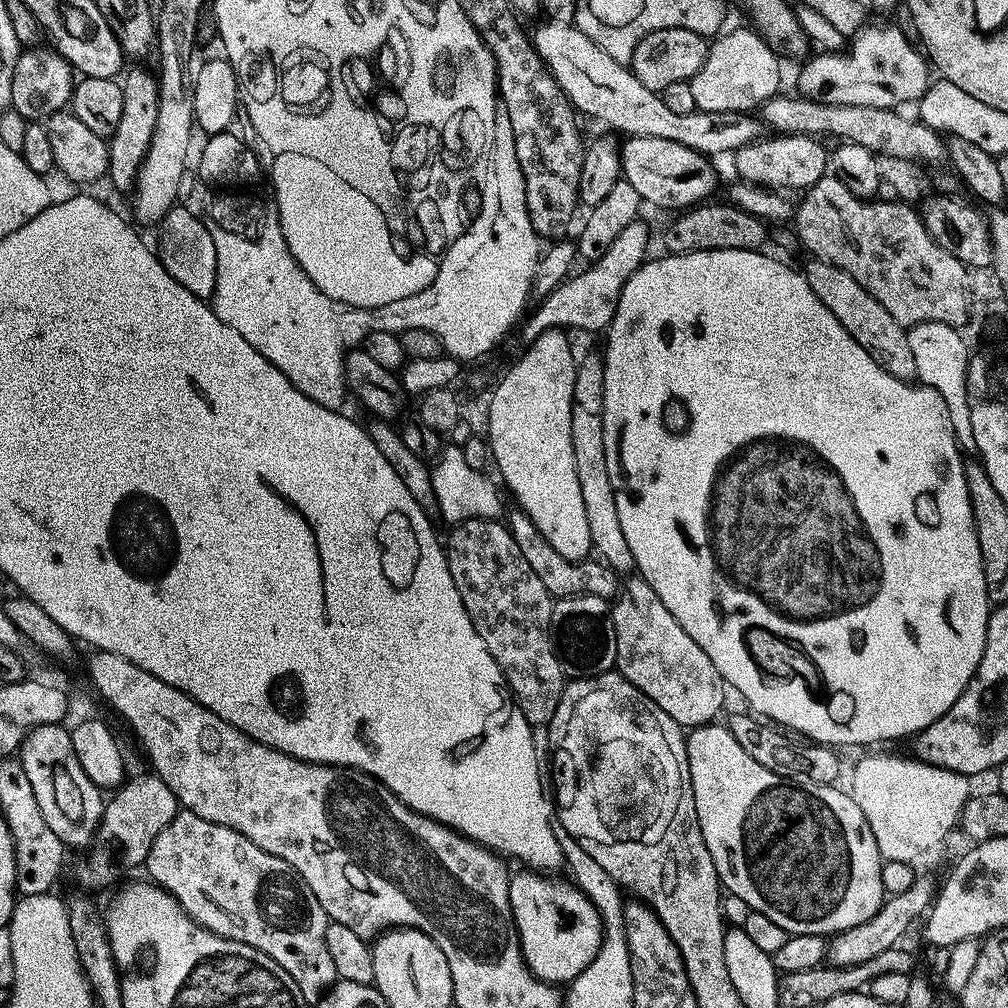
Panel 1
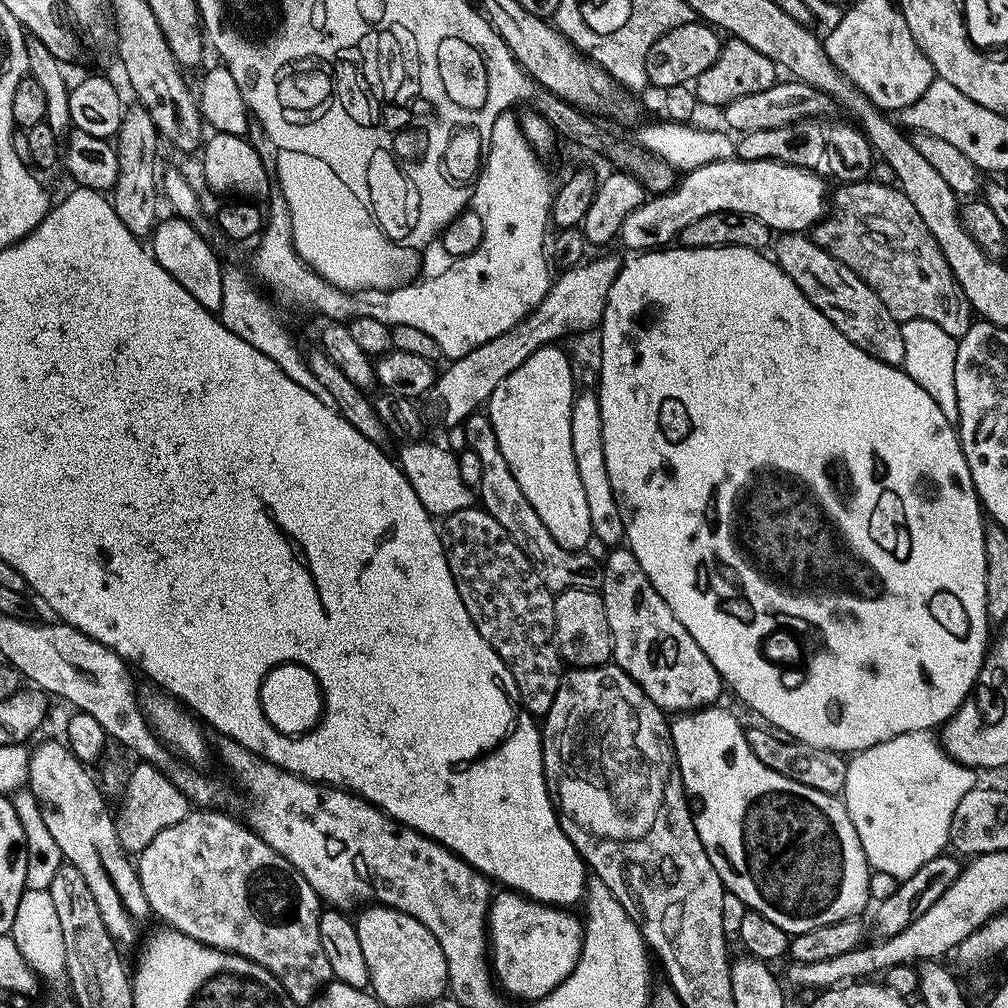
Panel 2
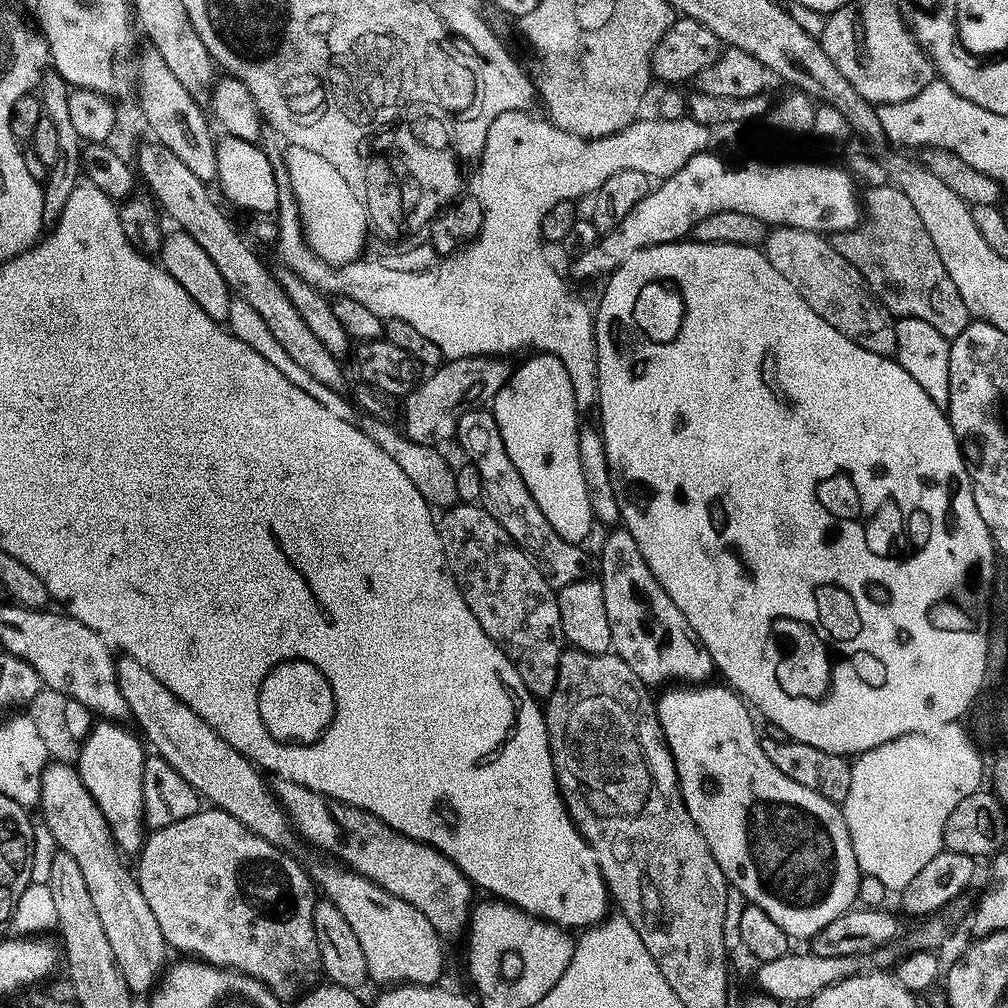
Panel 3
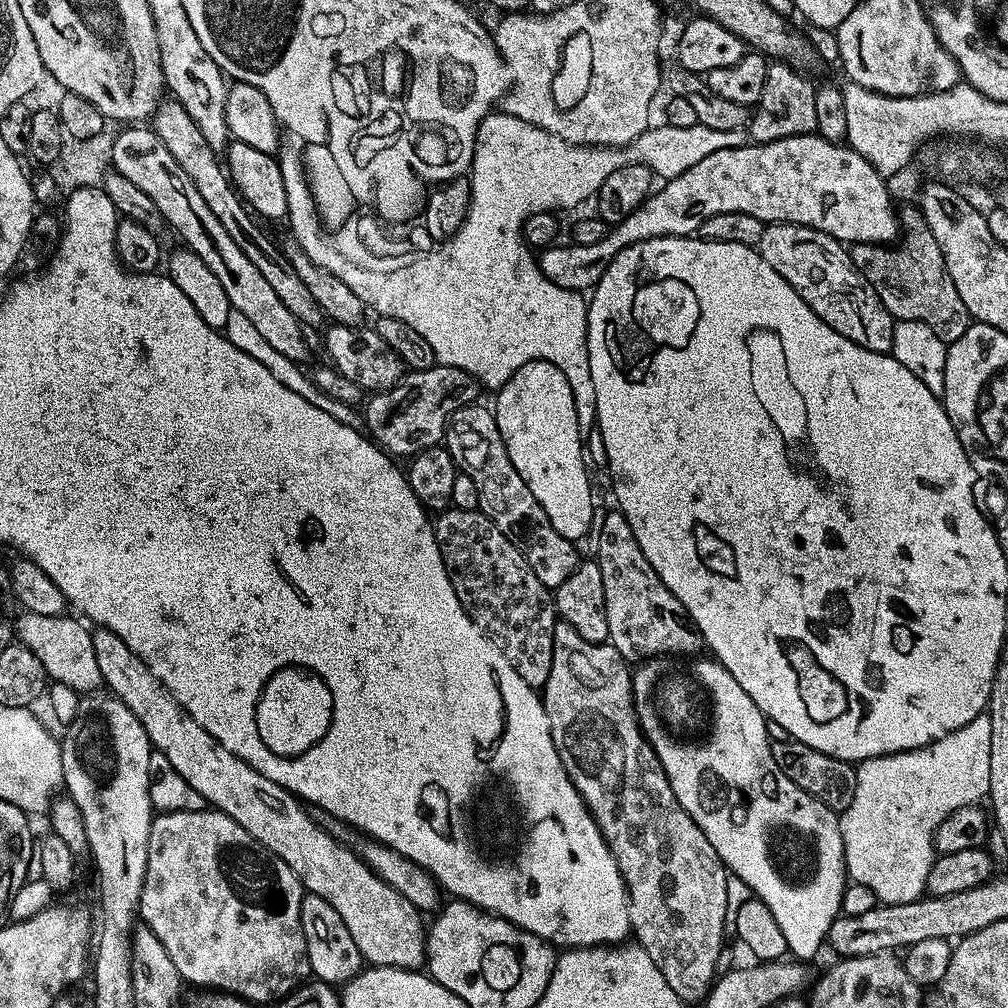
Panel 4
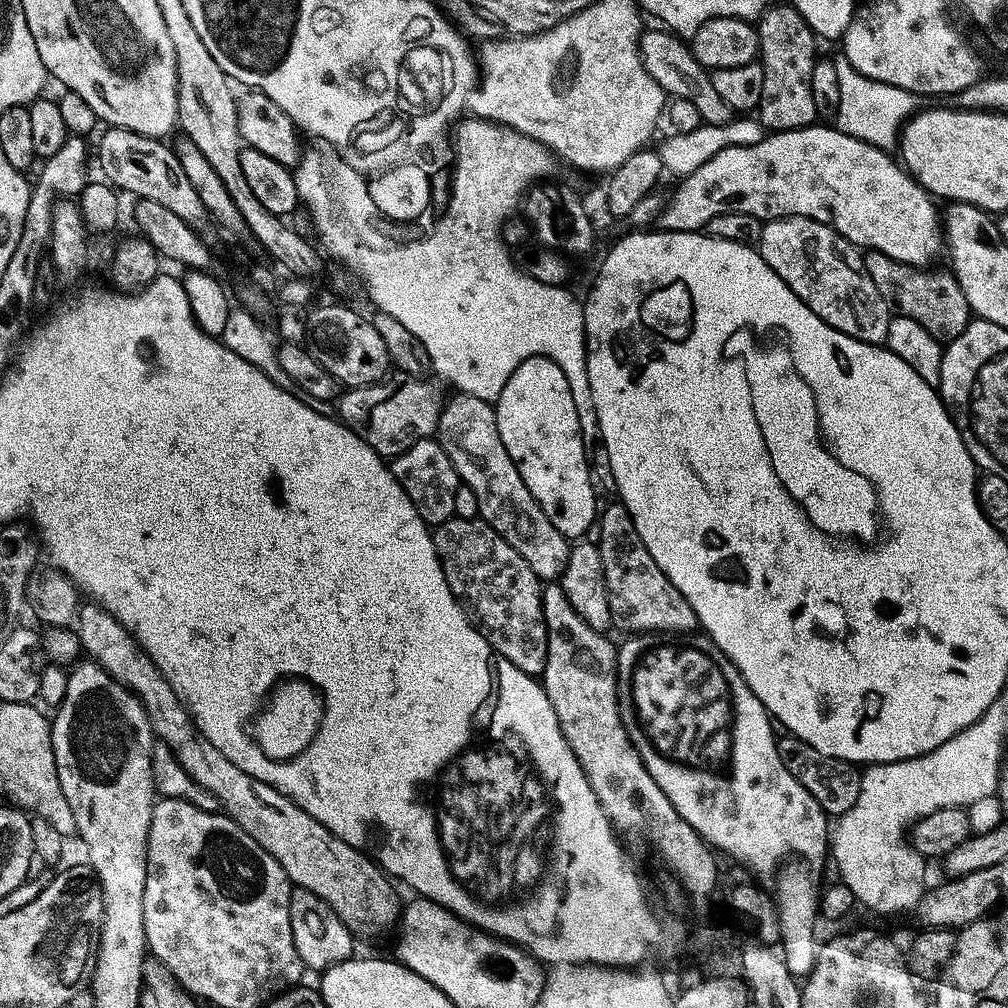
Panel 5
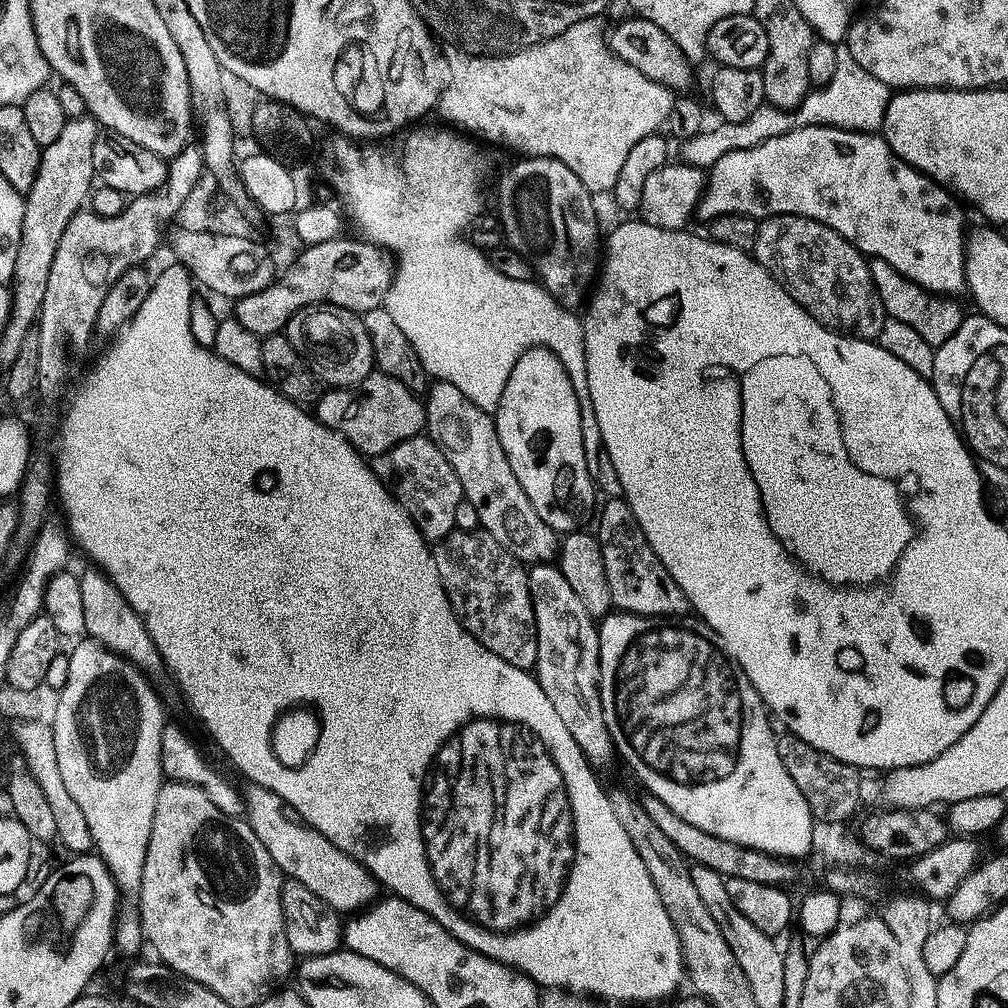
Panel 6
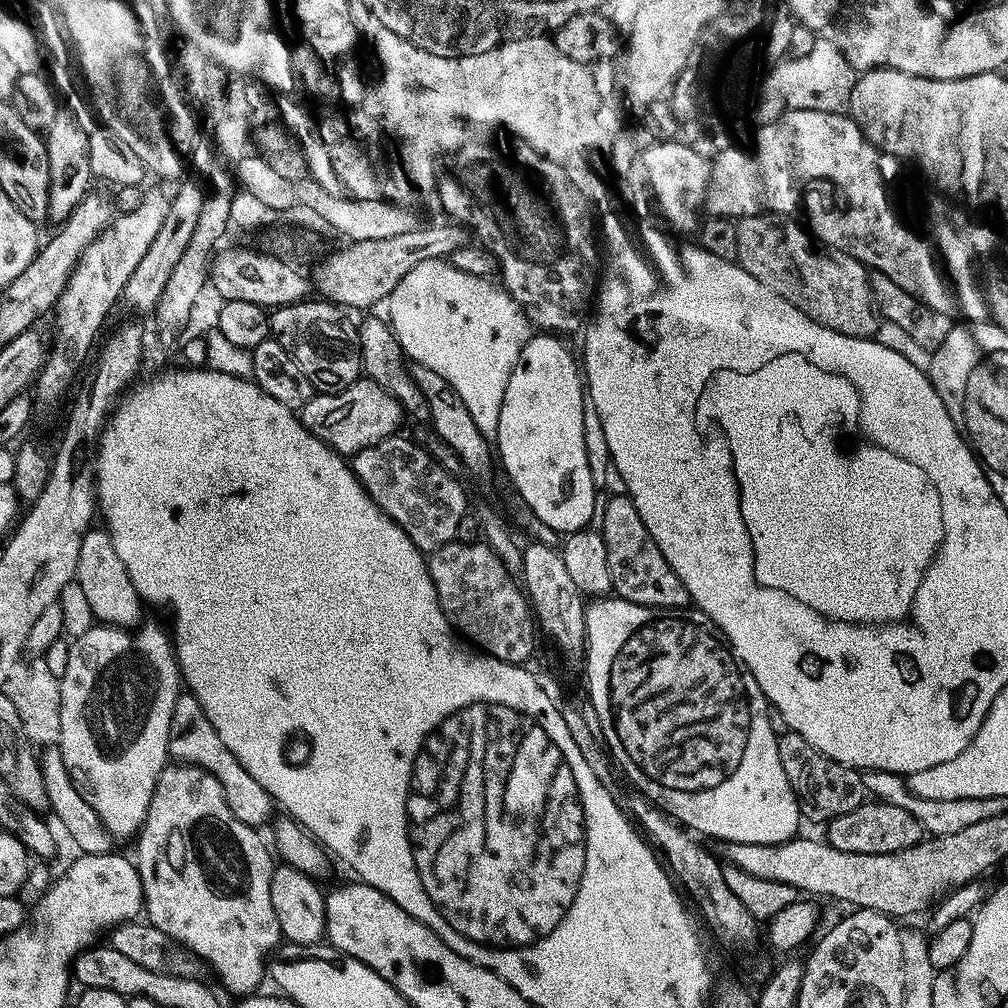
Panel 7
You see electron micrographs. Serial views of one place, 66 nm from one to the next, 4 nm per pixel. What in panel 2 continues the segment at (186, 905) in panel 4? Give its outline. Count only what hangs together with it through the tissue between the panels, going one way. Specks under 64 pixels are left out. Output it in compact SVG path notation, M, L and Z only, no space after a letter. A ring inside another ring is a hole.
M193 810L186 819L178 822L178 826L170 826L170 830L162 830L162 834L158 834L158 838L154 838L154 842L150 842L150 846L146 846L146 850L139 853L140 881L142 890L146 890L146 902L152 907L152 916L165 920L168 923L165 925L169 929L186 934L190 938L202 942L208 948L217 948L220 952L232 952L235 956L241 956L270 970L283 983L284 989L291 994L296 1005L311 1006L321 991L334 980L330 962L326 958L326 950L322 950L320 941L322 901L319 894L312 889L310 882L306 882L304 875L293 864L286 862L286 858L282 858L282 854L270 850L270 846L266 846L266 842L262 842L262 838L258 838L247 823L240 821L239 824L238 821L231 820L230 817L223 816L220 812L212 811L216 810Z

